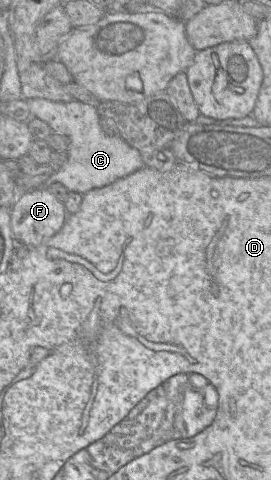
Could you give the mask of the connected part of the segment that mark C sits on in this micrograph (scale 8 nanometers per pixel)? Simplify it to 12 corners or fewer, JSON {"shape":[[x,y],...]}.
{"shape":[[27,99],[31,116],[70,138],[44,183],[86,192],[144,166],[109,136],[94,105]]}

